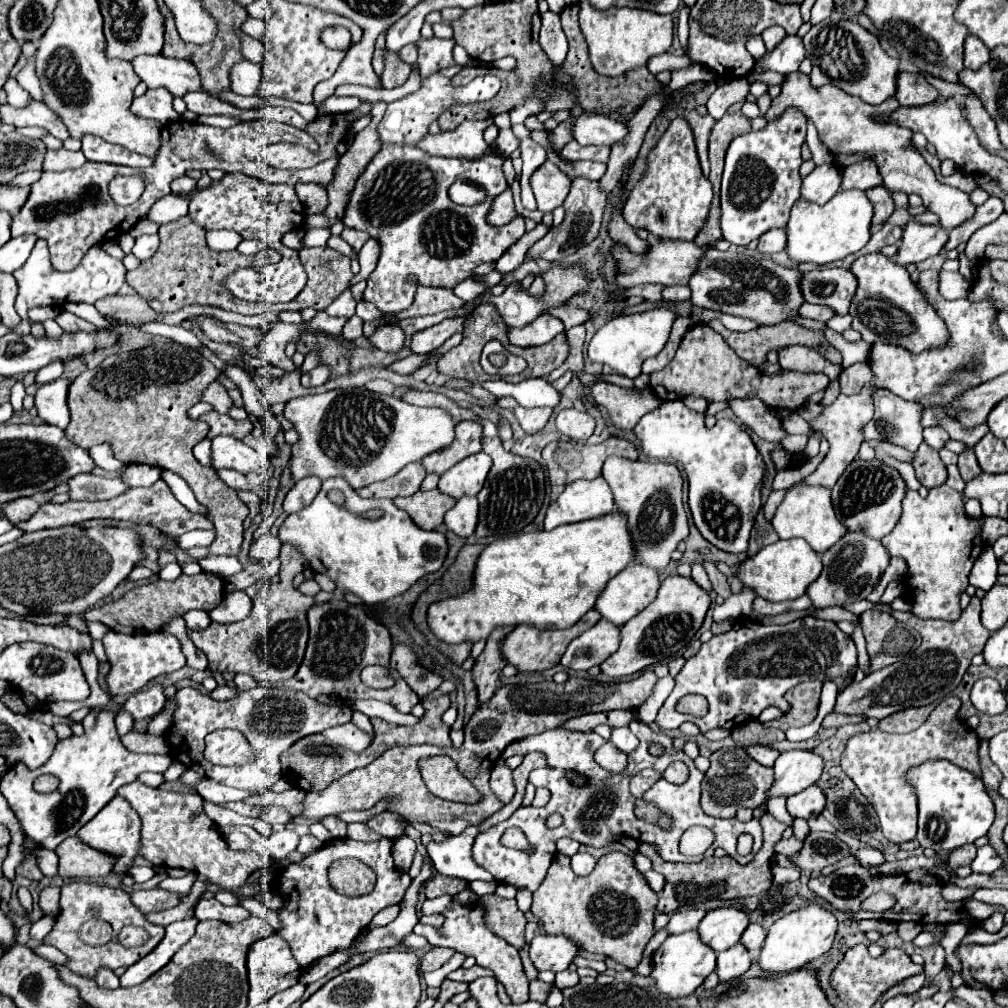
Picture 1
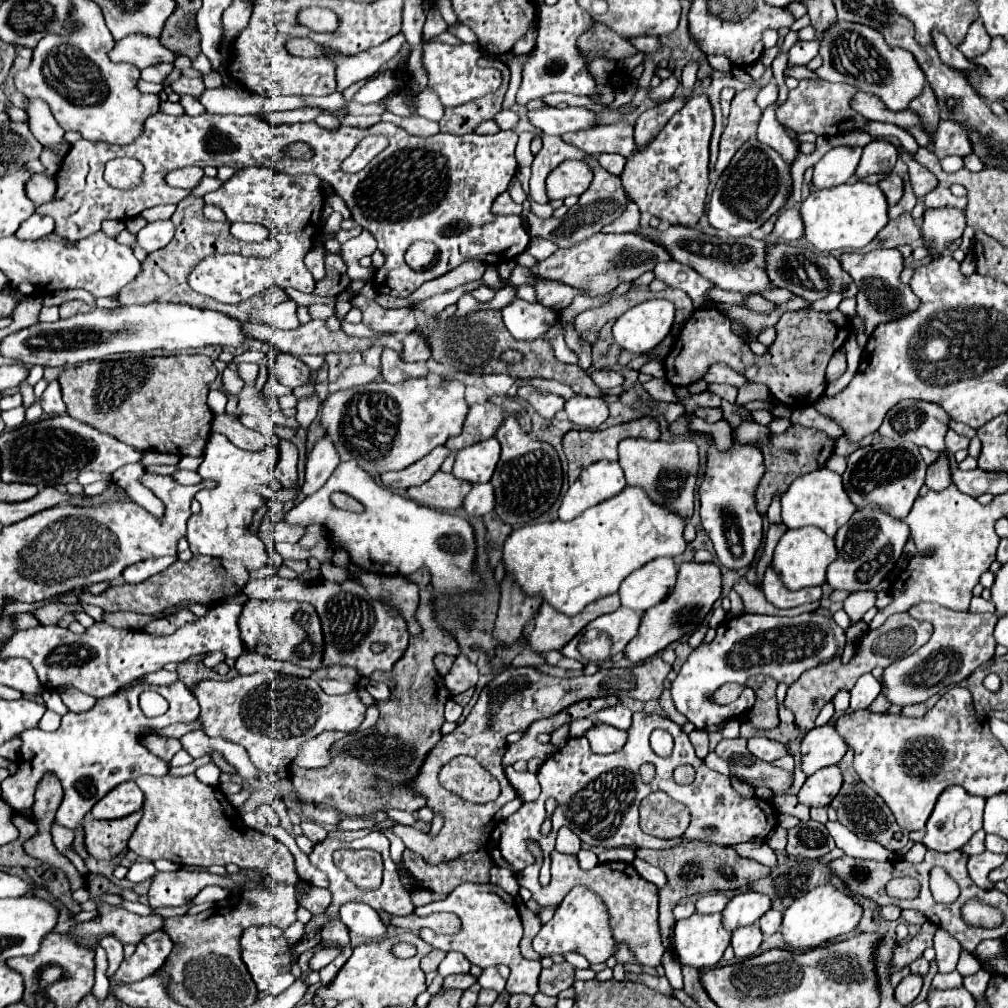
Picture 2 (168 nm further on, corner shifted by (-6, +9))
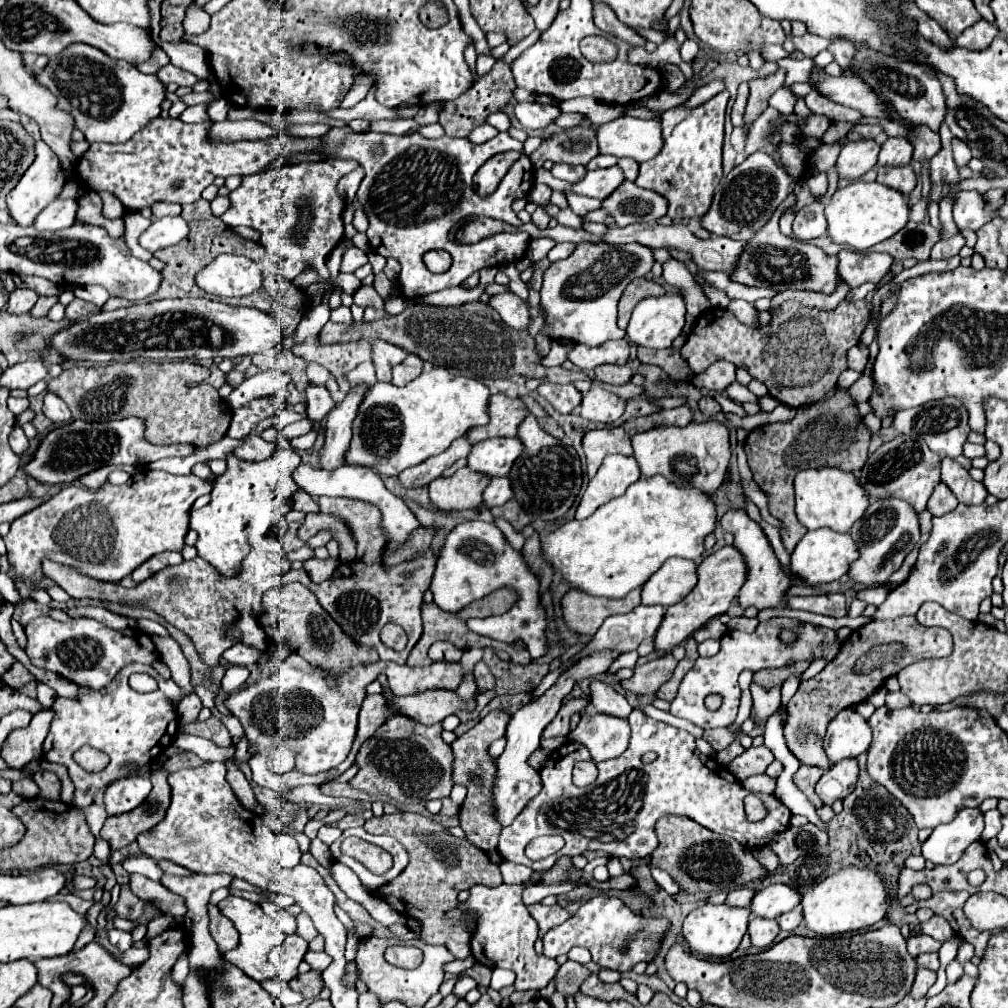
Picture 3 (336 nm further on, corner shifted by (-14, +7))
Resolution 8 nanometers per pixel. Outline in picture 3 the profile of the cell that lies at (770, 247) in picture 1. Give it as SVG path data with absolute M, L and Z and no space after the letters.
M820 201L806 205L802 211L798 211L794 219L794 237L802 241L822 237L826 229L828 229L828 223L824 217L824 203Z

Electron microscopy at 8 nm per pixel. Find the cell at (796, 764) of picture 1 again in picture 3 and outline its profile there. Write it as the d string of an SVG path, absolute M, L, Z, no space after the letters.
M856 709L840 711L828 725L824 751L832 763L848 757L858 757L868 751L872 743L872 729Z

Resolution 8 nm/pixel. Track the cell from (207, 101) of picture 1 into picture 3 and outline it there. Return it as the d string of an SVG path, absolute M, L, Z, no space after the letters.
M172 63L160 67L160 69L156 71L156 77L158 77L164 85L168 85L168 83L176 83L176 85L188 85L188 87L192 87L194 83L198 83L198 79L196 79L192 73L182 71L182 69L174 67Z

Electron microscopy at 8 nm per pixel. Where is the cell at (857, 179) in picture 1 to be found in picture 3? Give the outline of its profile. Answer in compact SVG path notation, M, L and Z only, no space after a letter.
M888 137L880 149L878 165L908 165L912 161L912 143L906 137Z

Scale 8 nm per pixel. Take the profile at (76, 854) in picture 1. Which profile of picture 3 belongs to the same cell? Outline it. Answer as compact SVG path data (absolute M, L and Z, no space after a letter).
M164 767L152 771L150 781L152 781L152 791L146 797L146 801L138 805L138 809L134 809L134 813L122 813L106 819L100 837L106 839L114 851L130 845L132 841L136 841L140 833L152 829L164 819L166 809L170 805L168 771Z

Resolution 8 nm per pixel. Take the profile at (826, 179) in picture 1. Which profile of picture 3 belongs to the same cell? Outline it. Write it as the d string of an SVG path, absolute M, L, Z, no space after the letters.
M860 139L846 143L836 161L838 175L844 179L860 179L866 171L870 171L876 165L878 151L880 145L874 139Z

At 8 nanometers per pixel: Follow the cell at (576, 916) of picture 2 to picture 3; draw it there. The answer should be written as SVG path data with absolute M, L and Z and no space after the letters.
M596 895L590 901L586 901L574 913L572 919L564 921L562 925L552 927L544 935L544 955L558 957L562 953L568 953L574 945L580 945L580 947L590 949L594 963L598 963L602 969L626 973L636 963L640 963L640 961L650 963L658 955L658 949L660 949L668 929L670 929L670 919L634 913L618 897Z

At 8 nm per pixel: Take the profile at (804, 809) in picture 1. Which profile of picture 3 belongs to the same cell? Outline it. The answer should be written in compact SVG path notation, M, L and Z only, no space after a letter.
M846 759L834 763L818 781L816 793L826 805L832 805L836 799L844 799L850 791L854 791L854 785L858 781L858 761Z

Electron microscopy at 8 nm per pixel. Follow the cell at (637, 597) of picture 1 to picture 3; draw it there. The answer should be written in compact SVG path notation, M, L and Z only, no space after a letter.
M672 557L642 587L642 603L670 607L682 601L696 587L696 583L696 563L690 559Z

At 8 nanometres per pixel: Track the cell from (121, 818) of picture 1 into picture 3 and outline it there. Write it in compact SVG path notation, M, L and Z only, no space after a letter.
M124 777L116 779L110 783L106 795L104 795L104 805L108 815L120 815L136 809L150 793L152 785L148 777Z

